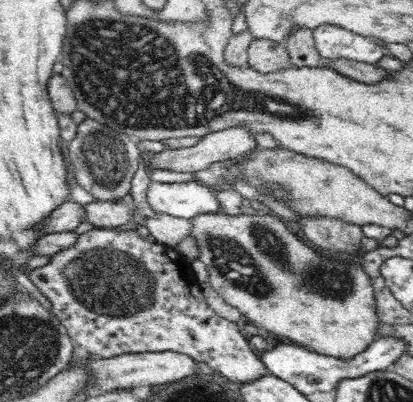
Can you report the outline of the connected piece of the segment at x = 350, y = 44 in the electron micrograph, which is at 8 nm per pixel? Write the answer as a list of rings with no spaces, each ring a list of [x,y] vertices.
[[[317,25],[312,35],[317,53],[325,60],[347,59],[376,64],[385,56],[385,50],[376,45],[372,37],[361,36],[340,26]]]

